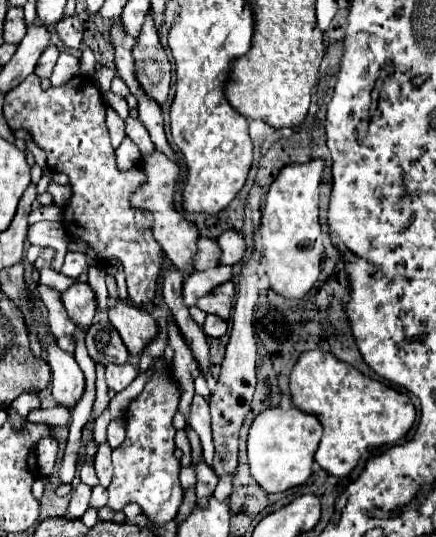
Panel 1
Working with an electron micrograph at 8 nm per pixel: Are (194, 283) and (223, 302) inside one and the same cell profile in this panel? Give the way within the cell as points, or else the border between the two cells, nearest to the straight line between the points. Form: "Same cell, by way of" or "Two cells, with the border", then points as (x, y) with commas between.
Two cells, with the border (197, 305), (197, 302), (201, 298), (203, 298), (203, 296), (209, 294), (209, 292), (217, 288), (217, 286), (220, 286), (225, 282), (235, 281)

